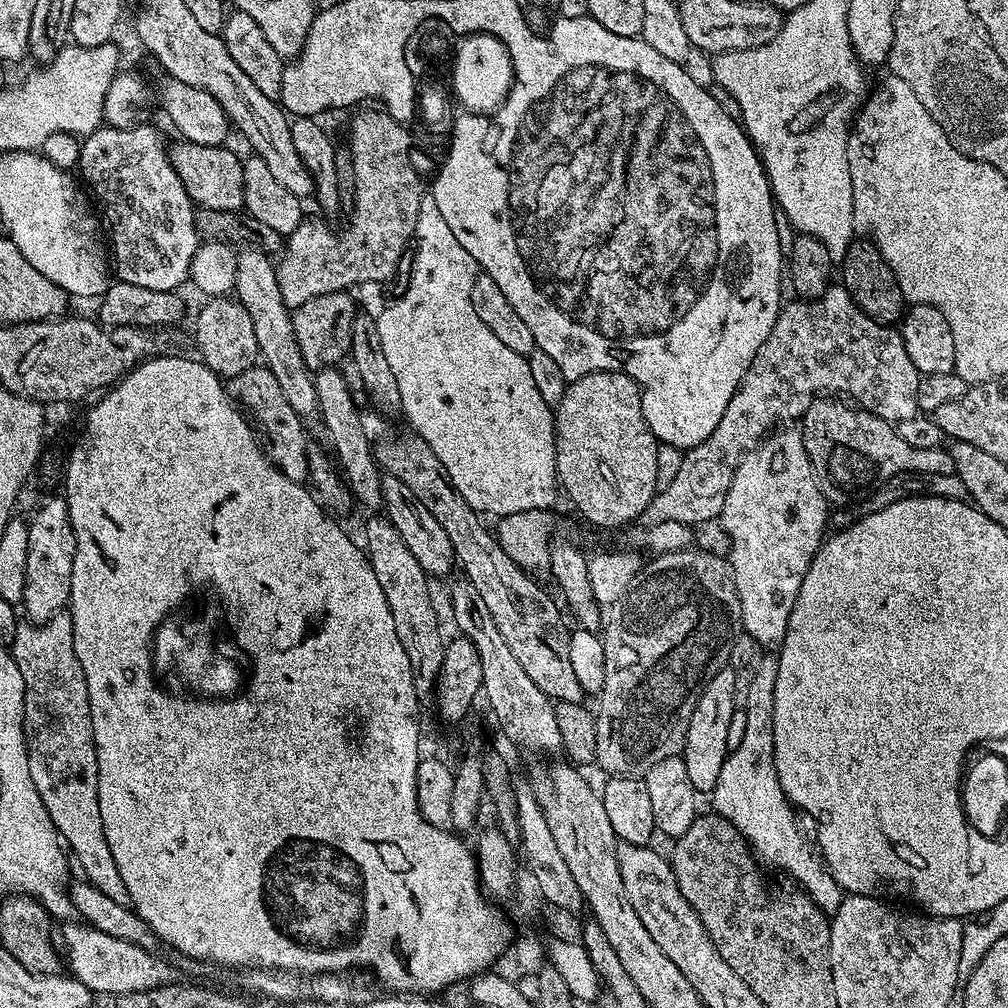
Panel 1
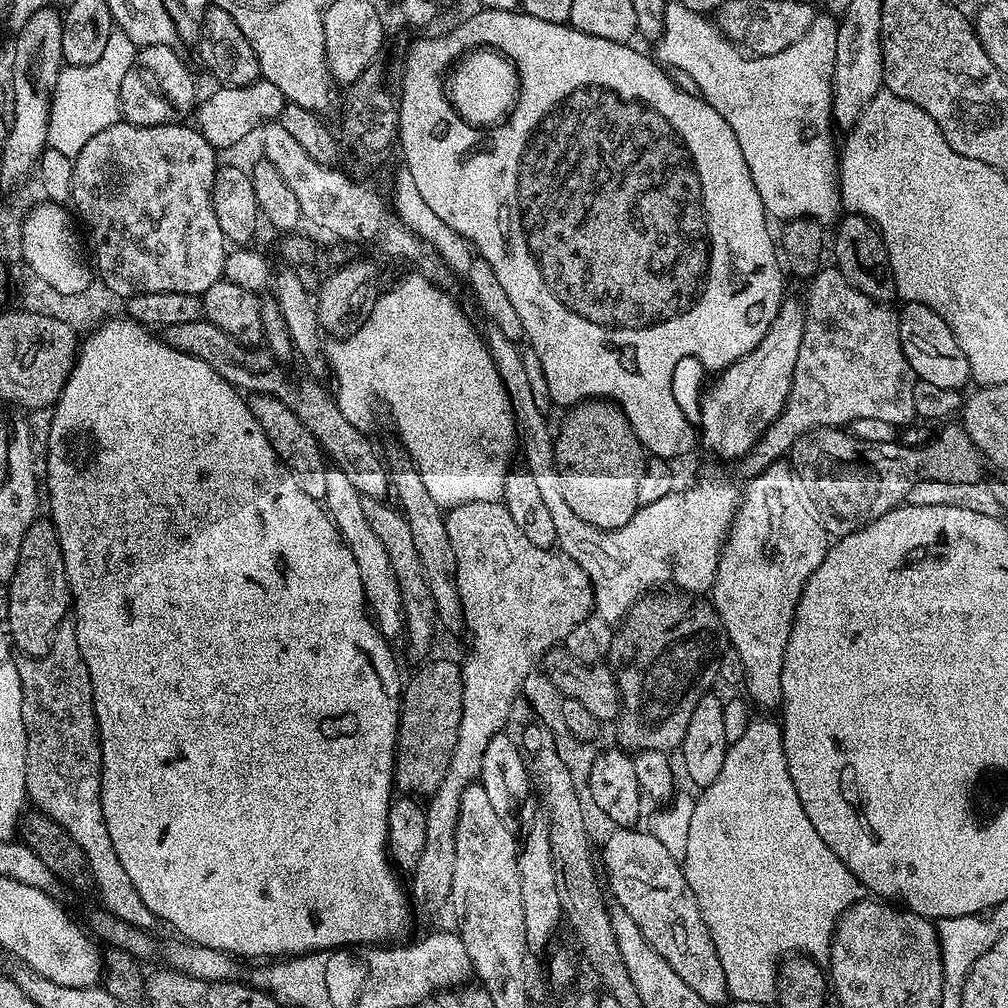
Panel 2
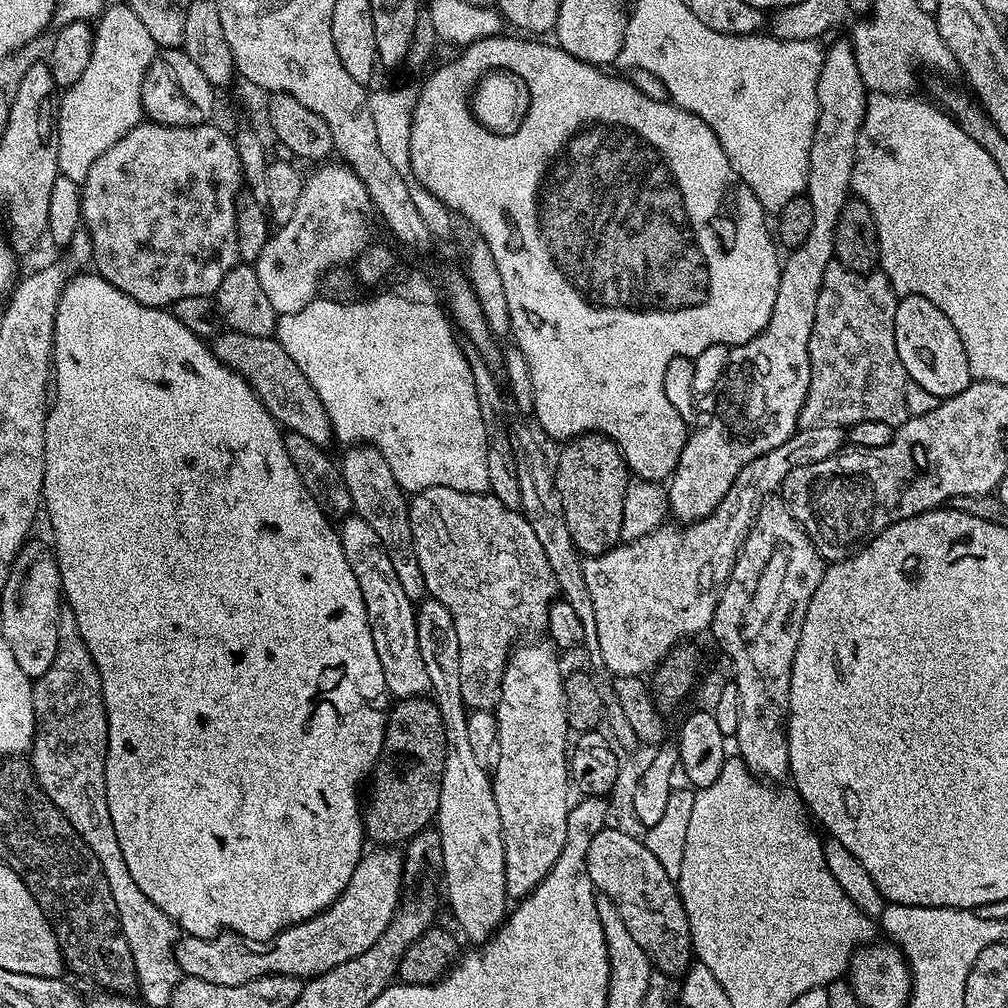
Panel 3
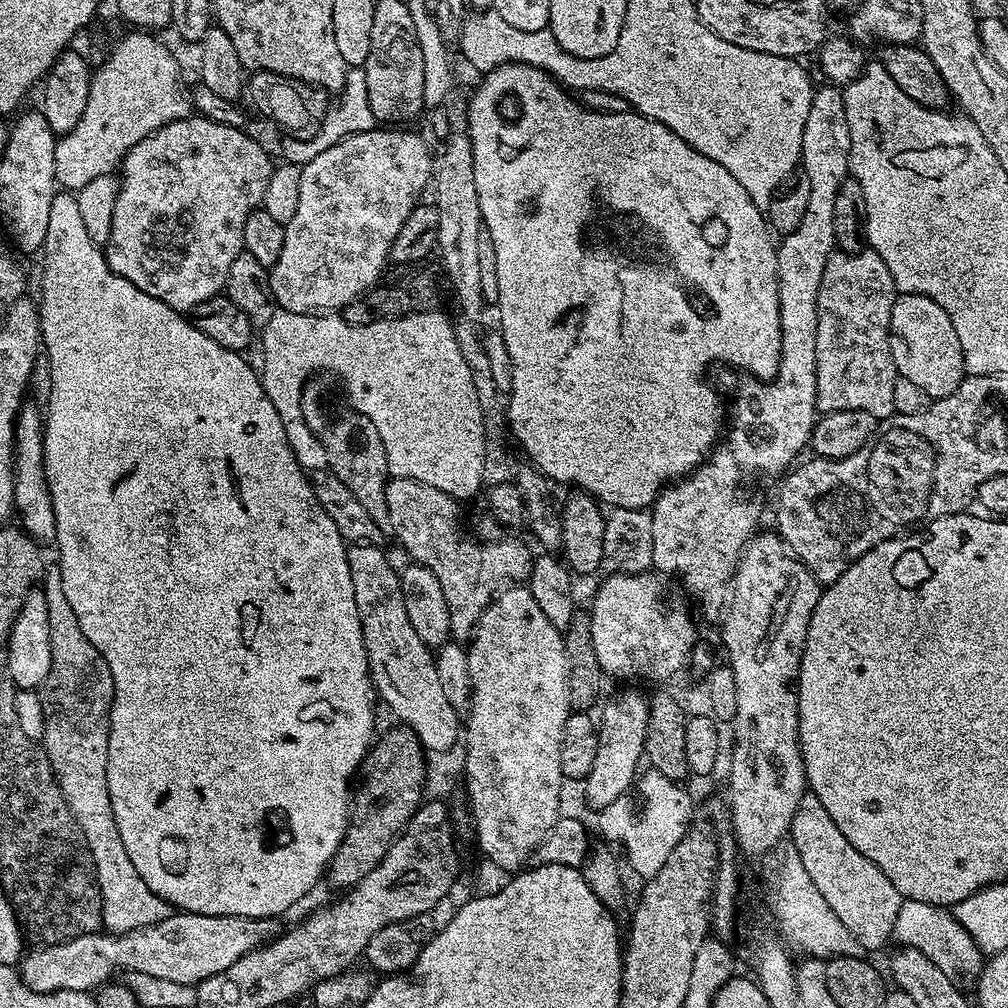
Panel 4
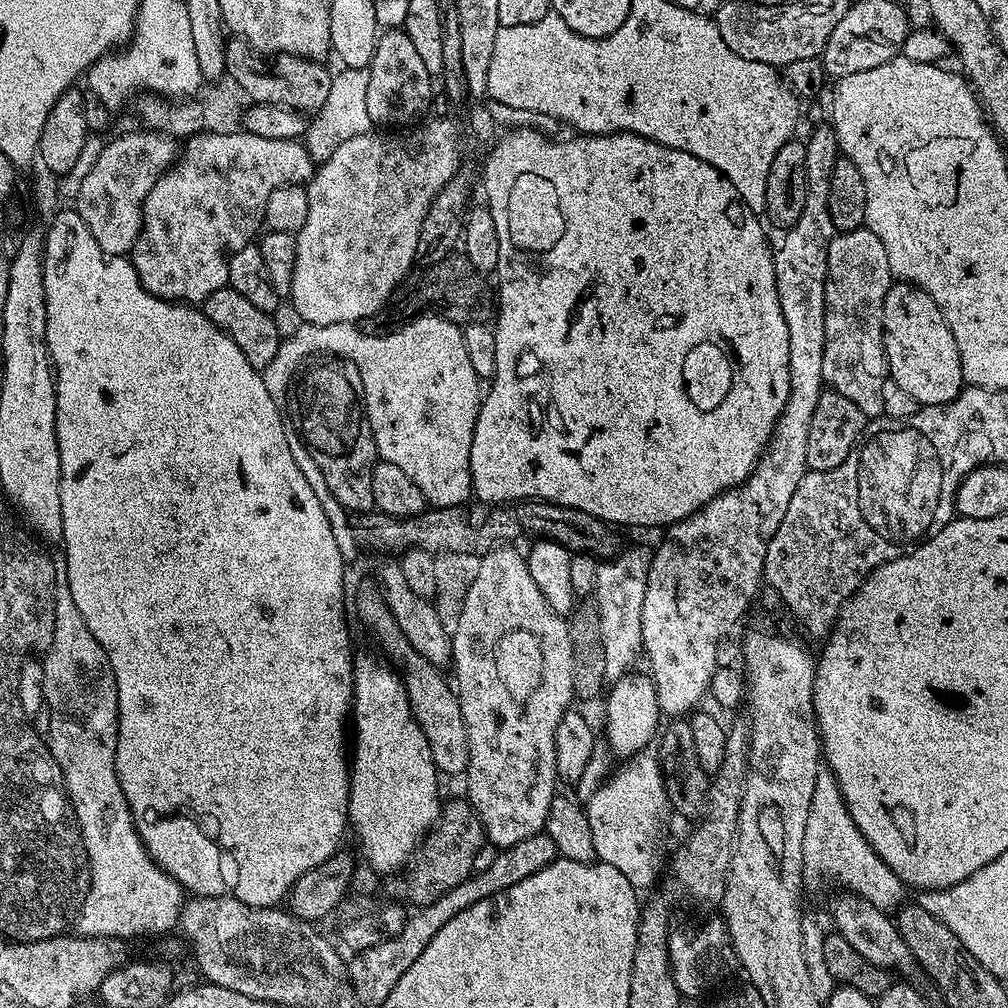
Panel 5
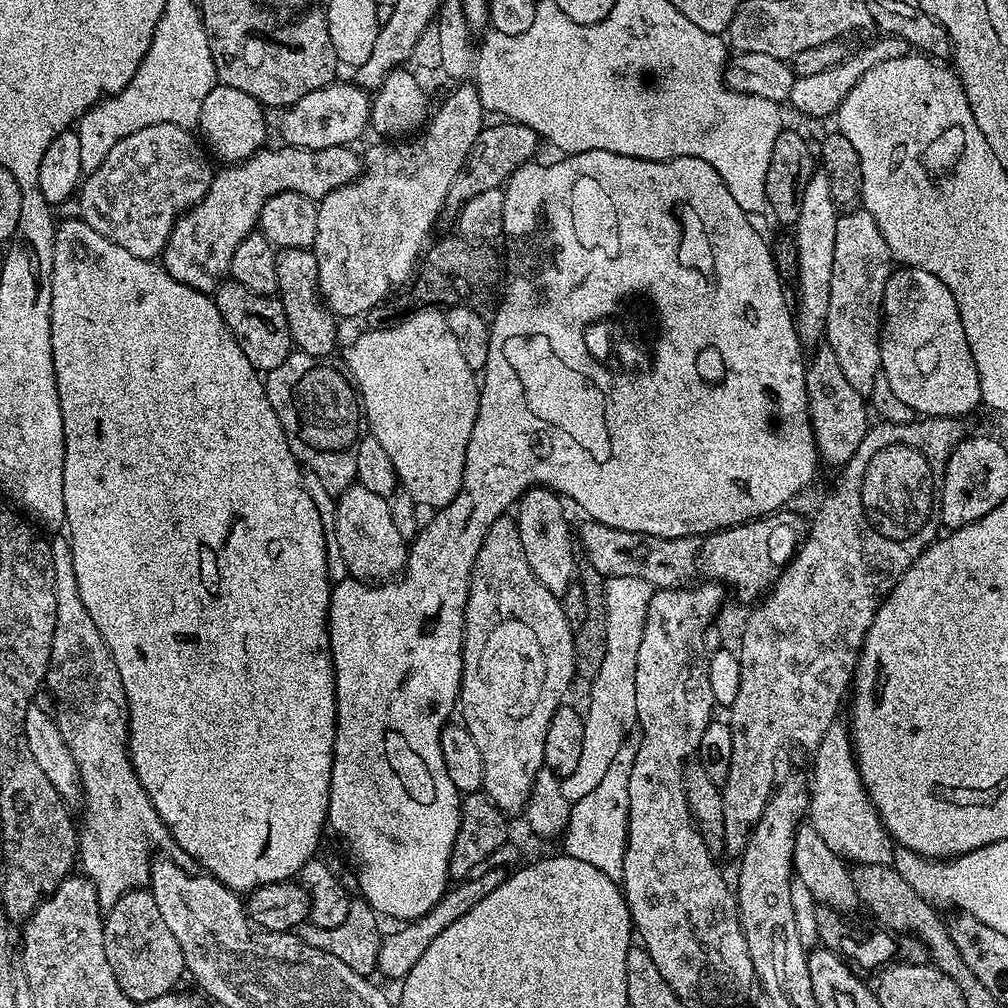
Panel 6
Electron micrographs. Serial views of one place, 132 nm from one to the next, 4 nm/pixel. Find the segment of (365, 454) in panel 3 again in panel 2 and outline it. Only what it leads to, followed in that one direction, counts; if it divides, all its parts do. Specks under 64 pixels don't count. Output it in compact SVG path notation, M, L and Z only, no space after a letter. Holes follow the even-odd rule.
M365 496L362 502L362 510L366 514L366 519L370 521L370 527L374 534L378 534L378 539L382 546L386 546L386 558L390 558L394 574L398 578L398 590L402 596L402 610L404 611L404 636L408 640L408 652L414 659L423 661L428 651L432 648L432 639L436 636L438 629L438 617L436 615L436 600L430 594L430 586L426 586L426 574L422 570L422 558L418 558L418 550L414 546L414 534L410 534L410 526L406 522L404 513L400 511L395 503L387 499L376 500L373 496Z

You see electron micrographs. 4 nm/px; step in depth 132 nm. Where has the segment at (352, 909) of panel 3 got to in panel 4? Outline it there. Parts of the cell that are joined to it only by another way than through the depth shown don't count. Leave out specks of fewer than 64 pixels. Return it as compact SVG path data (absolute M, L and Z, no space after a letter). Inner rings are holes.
M173 911L170 918L133 932L121 932L116 935L107 931L85 932L61 944L44 944L27 953L18 965L20 978L26 987L35 992L57 992L58 990L74 990L91 993L109 983L116 968L124 968L125 973L144 972L154 978L162 978L166 982L197 985L214 974L222 974L241 960L247 952L255 952L281 935L281 921L276 918L255 920L249 916L207 916L193 912Z

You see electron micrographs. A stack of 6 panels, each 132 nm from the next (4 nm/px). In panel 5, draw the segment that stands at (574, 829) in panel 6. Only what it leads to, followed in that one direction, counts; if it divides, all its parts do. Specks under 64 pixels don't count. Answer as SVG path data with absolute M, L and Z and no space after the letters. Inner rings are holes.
M655 751L636 752L621 764L624 765L621 768L619 765L586 802L590 834L594 838L596 860L622 870L630 886L644 890L656 880L656 831L670 805Z

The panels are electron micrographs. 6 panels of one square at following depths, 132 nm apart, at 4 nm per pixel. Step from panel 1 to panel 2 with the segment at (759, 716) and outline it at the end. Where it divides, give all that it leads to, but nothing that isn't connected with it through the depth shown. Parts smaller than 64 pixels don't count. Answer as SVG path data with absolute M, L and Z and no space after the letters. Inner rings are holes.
M760 714L757 720L756 717L749 719L742 738L728 745L726 758L722 758L722 770L718 770L718 778L714 778L714 782L710 782L710 786L706 786L696 796L694 814L690 818L690 831L686 838L686 858L682 862L684 877L698 902L702 922L706 922L706 930L710 930L710 938L714 942L718 962L722 964L722 974L726 976L729 997L733 1001L758 1002L762 1006L768 1006L768 1003L776 1000L776 977L782 961L793 954L806 956L817 962L827 961L832 949L832 936L836 932L837 922L849 908L853 908L866 896L866 889L860 885L858 878L854 878L854 874L844 865L842 858L838 858L838 854L834 854L834 850L830 850L830 846L822 842L818 830L814 830L810 818L806 818L806 810L802 810L802 802L798 802L798 790L794 790L794 782L786 766L784 729L768 716L771 715Z

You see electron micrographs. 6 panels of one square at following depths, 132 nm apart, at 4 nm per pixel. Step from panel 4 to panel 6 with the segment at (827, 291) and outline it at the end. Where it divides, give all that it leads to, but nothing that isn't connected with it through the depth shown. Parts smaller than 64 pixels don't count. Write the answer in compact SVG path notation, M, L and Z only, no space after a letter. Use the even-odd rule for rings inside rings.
M863 210L843 213L838 219L838 234L834 234L834 274L830 277L830 310L826 314L824 334L826 337L826 344L832 348L835 357L838 358L838 363L842 368L842 373L845 374L847 381L865 398L871 397L872 391L874 390L874 378L878 378L882 375L880 371L880 325L882 323L882 305L884 302L886 282L890 278L893 267L894 261L890 254L890 250L886 246L886 242L882 238L882 234L878 230L878 226L874 222L874 218L871 214Z

